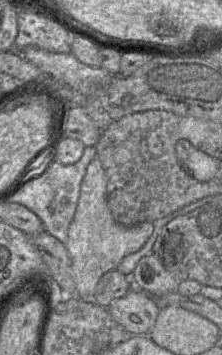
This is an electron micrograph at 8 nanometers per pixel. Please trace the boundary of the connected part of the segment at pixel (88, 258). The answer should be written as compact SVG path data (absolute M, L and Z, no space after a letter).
M95 157L82 180L77 208L68 229L68 240L64 244L71 257L76 296L81 300L92 300L100 278L108 271L115 270L125 256L140 250L153 230L151 222L133 226L115 222L107 203L106 174L99 158Z

